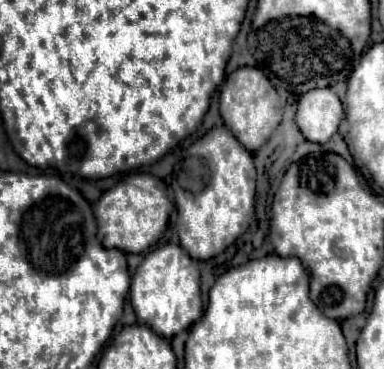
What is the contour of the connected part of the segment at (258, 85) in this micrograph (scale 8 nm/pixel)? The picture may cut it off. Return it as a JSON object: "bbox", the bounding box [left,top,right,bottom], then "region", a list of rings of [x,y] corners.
{"bbox":[220,66,282,152],"region":[[[248,66],[238,68],[236,72],[232,72],[226,78],[220,90],[220,114],[222,114],[226,128],[238,138],[238,142],[248,152],[256,152],[260,146],[264,146],[270,134],[274,132],[274,128],[282,120],[278,92],[274,90],[270,80],[266,80],[266,76],[258,68],[248,68]]]}

